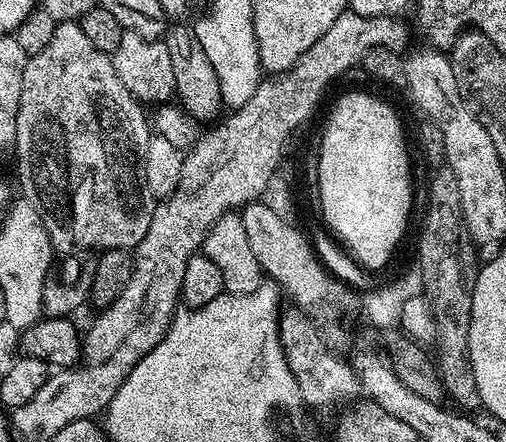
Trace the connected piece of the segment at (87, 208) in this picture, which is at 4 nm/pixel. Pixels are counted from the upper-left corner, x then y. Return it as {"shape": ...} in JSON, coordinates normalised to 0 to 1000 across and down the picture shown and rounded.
{"shape":[[[130,45],[113,52],[107,68],[107,86],[91,95],[91,106],[75,113],[55,131],[51,149],[43,158],[43,222],[36,231],[36,276],[32,278],[32,398],[40,405],[40,425],[45,450],[75,475],[75,493],[83,493],[83,511],[91,511],[91,529],[99,529],[99,548],[113,572],[119,570],[174,570],[180,561],[194,566],[247,563],[265,566],[281,538],[289,538],[289,518],[296,511],[296,493],[304,484],[312,459],[308,446],[296,439],[296,421],[289,421],[289,330],[296,305],[296,271],[275,226],[241,195],[241,176],[221,147],[219,124],[194,113],[170,86],[168,70],[156,50]]]}

